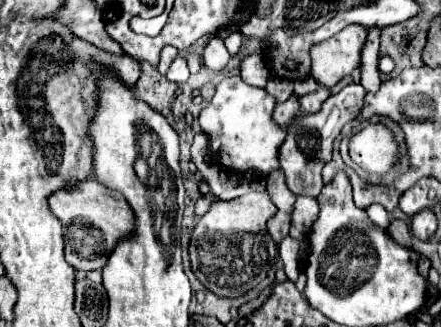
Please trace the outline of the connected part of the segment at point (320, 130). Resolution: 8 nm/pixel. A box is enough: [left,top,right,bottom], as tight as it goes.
[279,83,365,195]

